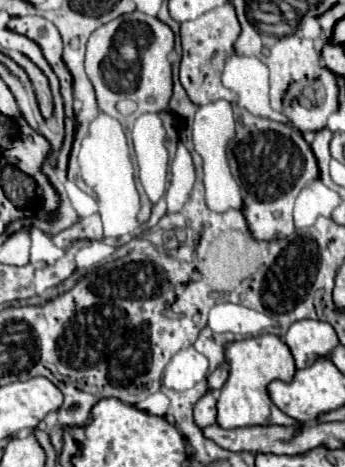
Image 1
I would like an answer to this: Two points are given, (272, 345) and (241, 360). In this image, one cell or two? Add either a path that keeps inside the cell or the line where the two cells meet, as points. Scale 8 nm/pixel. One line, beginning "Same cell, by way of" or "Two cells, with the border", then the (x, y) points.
Same cell, by way of (258, 358)

